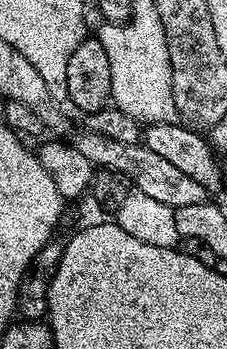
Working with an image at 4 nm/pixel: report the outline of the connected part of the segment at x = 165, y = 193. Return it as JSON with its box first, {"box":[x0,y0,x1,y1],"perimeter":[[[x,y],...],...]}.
{"box":[70,131,210,210],"perimeter":[[[87,131],[74,134],[73,137],[70,137],[70,143],[75,149],[82,151],[82,155],[86,155],[86,159],[90,159],[93,167],[112,169],[115,173],[126,175],[126,179],[135,192],[151,195],[153,199],[166,203],[166,207],[178,210],[182,207],[190,207],[190,203],[202,203],[209,200],[210,195],[204,190],[202,183],[197,183],[196,180],[190,179],[190,175],[178,171],[178,167],[173,167],[167,159],[161,159],[155,151],[150,151],[143,143],[131,145],[130,143],[115,142],[106,135]]]}

